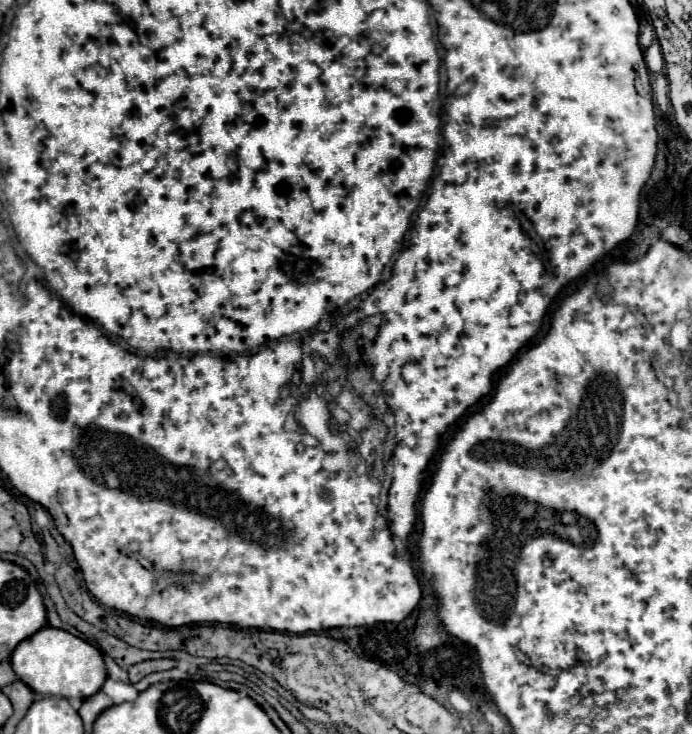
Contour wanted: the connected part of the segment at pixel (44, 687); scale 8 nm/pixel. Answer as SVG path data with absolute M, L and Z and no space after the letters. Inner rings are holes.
M43 627L29 639L21 641L11 655L11 665L15 675L33 691L65 699L87 699L95 695L107 679L101 653L87 641L55 627Z

